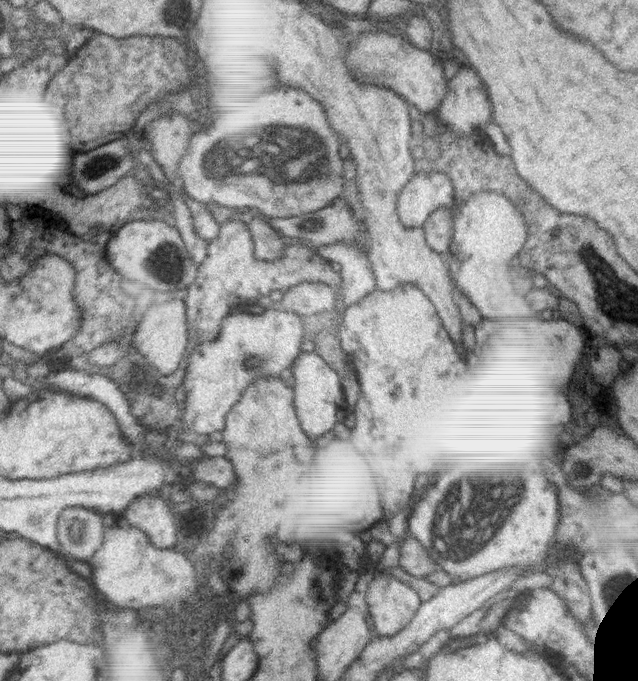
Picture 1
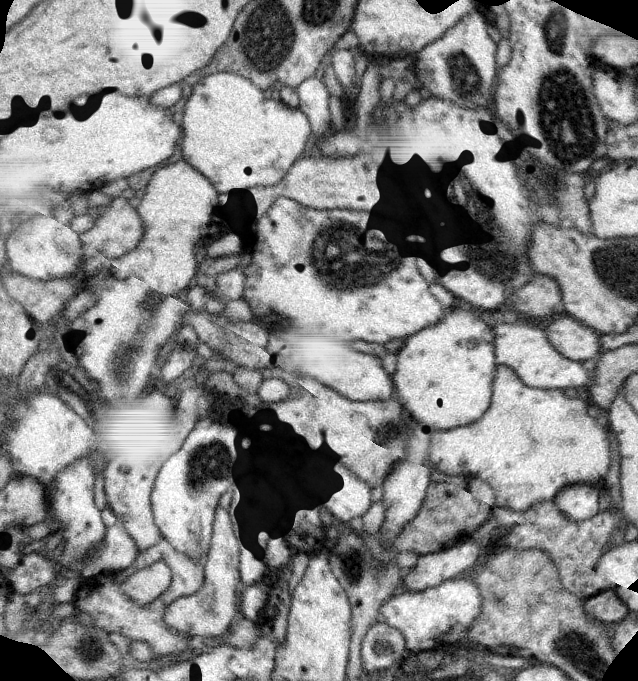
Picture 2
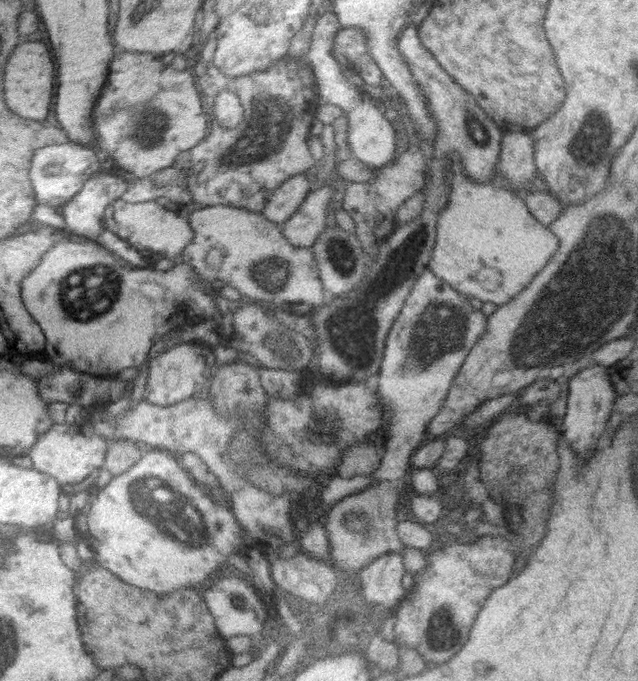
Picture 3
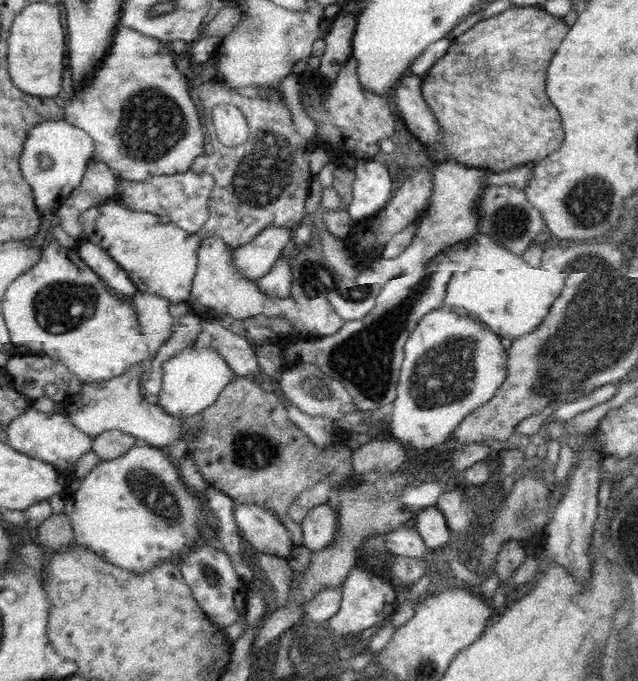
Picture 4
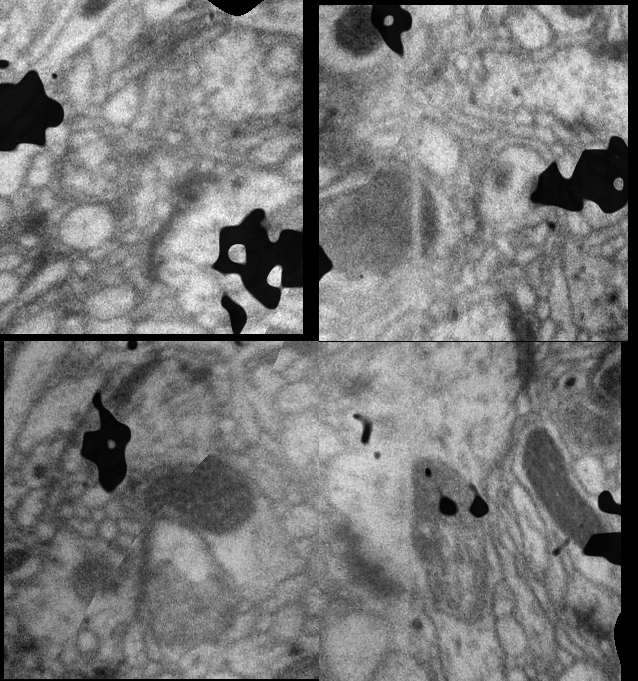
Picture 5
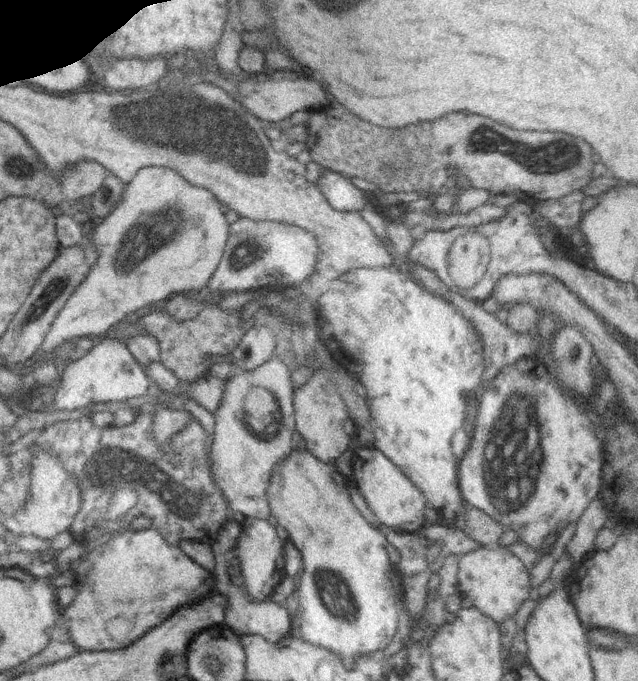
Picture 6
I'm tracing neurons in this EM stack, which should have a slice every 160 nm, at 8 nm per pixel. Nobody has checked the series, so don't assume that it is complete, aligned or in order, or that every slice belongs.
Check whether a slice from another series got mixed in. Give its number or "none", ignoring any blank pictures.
5

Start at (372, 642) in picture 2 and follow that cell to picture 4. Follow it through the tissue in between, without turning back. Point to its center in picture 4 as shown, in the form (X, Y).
(54, 160)

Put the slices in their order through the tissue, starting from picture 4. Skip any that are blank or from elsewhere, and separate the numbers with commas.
4, 3, 6, 1, 2

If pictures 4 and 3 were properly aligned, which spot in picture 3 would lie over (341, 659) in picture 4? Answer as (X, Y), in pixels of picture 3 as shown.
(358, 644)

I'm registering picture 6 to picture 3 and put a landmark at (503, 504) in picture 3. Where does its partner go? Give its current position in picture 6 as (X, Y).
(412, 145)

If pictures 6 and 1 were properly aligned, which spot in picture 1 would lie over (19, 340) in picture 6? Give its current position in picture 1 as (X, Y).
(103, 167)

